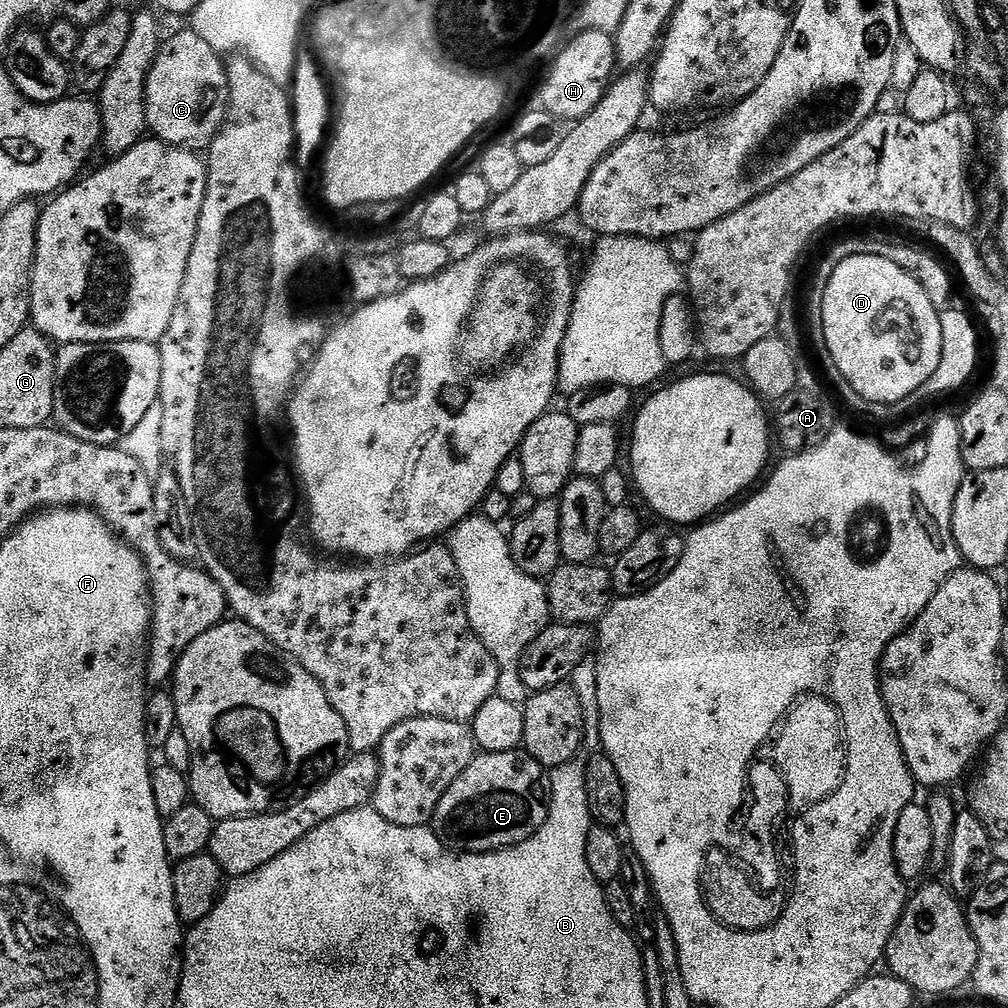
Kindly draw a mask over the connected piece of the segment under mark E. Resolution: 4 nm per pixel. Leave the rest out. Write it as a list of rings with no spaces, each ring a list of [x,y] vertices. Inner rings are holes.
[[[523,750],[484,752],[442,794],[430,827],[454,852],[497,852],[533,836],[546,822],[549,803],[546,769],[533,756]]]

